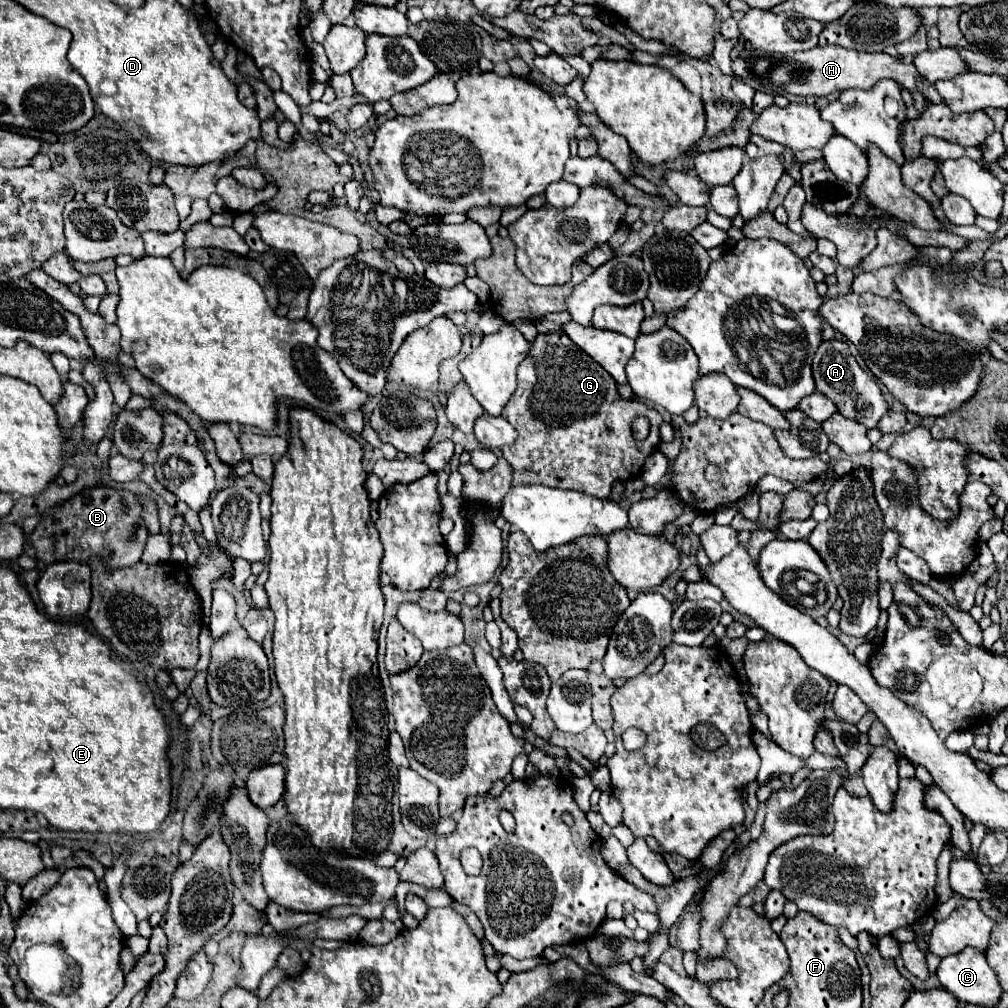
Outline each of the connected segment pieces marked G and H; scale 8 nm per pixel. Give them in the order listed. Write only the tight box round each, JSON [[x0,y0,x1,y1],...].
[[501,331,663,499],[731,37,941,103]]

